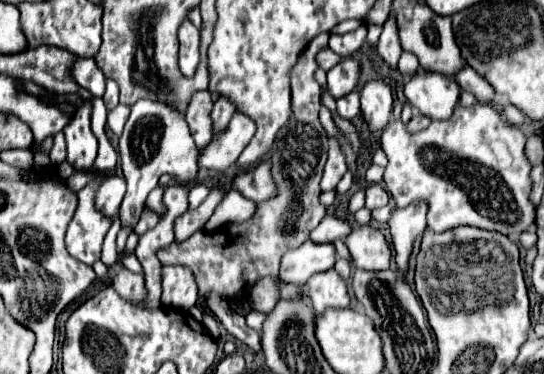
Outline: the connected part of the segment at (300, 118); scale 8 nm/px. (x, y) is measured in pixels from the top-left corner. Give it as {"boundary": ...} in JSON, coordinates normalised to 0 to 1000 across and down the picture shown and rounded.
{"boundary":[[[588,91],[570,112],[570,123],[555,139],[555,155],[548,160],[548,176],[537,187],[537,316],[533,326],[511,353],[511,380],[504,380],[500,401],[500,465],[504,481],[511,487],[511,524],[500,529],[496,540],[478,540],[471,572],[445,594],[445,599],[419,599],[412,604],[415,626],[415,652],[397,652],[397,642],[379,642],[379,620],[360,620],[338,647],[316,647],[305,663],[294,663],[287,674],[290,695],[298,706],[338,706],[357,727],[357,743],[368,770],[368,791],[382,786],[386,775],[401,775],[408,797],[456,797],[456,765],[471,754],[471,743],[485,738],[511,738],[515,722],[515,690],[529,674],[548,663],[559,642],[566,642],[566,626],[588,599],[588,588],[599,572],[599,556],[588,551],[585,524],[588,524],[588,476],[596,460],[596,439],[603,422],[603,369],[596,342],[588,337],[585,321],[585,294],[588,294],[588,230],[577,214],[577,198],[585,187],[581,144],[603,123],[603,96],[607,91]]]}

